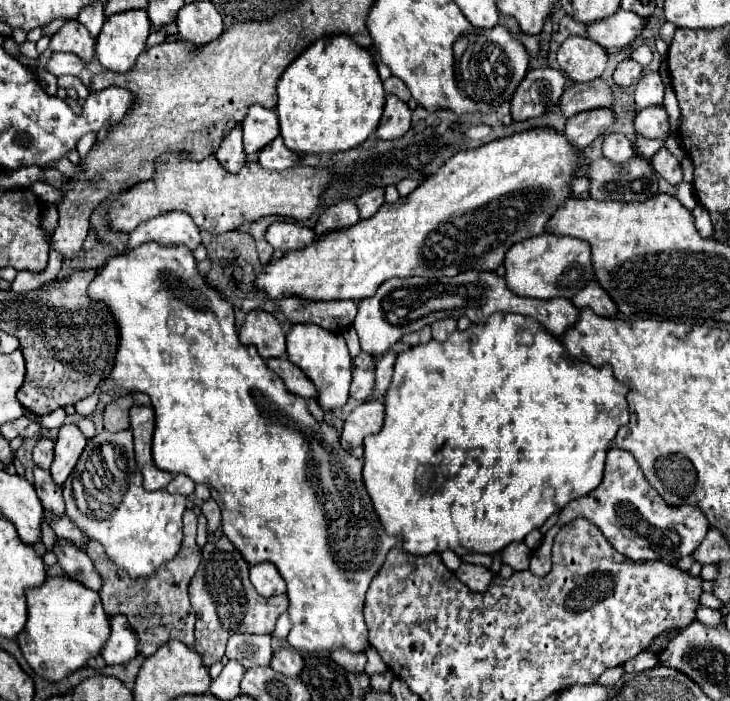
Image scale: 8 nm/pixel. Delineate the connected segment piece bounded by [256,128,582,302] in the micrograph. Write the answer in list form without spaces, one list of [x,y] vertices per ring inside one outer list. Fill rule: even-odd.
[[[534,128],[534,130],[526,130],[526,132],[520,132],[520,134],[514,134],[514,136],[508,136],[508,138],[500,138],[500,140],[494,140],[494,142],[488,142],[480,148],[474,148],[474,150],[464,150],[464,152],[458,152],[452,156],[452,160],[448,160],[434,176],[428,176],[414,192],[410,192],[406,198],[400,198],[398,202],[394,204],[384,204],[374,216],[370,218],[364,218],[364,220],[358,220],[352,228],[346,228],[346,230],[334,230],[334,232],[328,232],[328,234],[322,234],[318,236],[312,244],[304,246],[302,250],[290,250],[286,252],[282,258],[278,260],[272,260],[268,262],[262,272],[258,274],[256,278],[256,288],[262,290],[266,294],[266,298],[270,302],[280,302],[282,296],[298,296],[300,300],[354,300],[354,302],[360,302],[362,298],[368,298],[376,292],[376,288],[386,282],[388,278],[410,278],[410,276],[424,276],[424,278],[444,278],[444,276],[456,276],[460,272],[468,272],[468,270],[496,270],[502,260],[504,260],[504,254],[506,250],[516,244],[516,242],[522,242],[530,236],[538,236],[546,230],[546,222],[548,218],[554,214],[558,202],[564,202],[570,198],[570,192],[566,192],[566,184],[570,182],[570,176],[574,174],[574,170],[578,168],[578,160],[580,160],[580,152],[576,148],[570,148],[570,144],[566,144],[564,136],[550,130],[550,128]]]

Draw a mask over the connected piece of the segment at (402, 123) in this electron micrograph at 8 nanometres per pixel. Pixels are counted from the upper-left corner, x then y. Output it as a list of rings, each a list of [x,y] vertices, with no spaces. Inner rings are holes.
[[[386,96],[384,114],[380,120],[380,126],[376,130],[376,136],[380,140],[396,140],[402,138],[410,130],[410,108],[406,102],[398,100],[396,96]]]

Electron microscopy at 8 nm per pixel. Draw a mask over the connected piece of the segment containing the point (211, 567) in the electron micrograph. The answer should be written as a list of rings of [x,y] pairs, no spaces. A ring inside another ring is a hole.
[[[220,536],[216,542],[208,542],[202,548],[202,564],[190,582],[190,600],[196,612],[196,646],[204,666],[222,660],[226,640],[234,632],[272,634],[280,614],[288,610],[288,596],[278,594],[272,598],[260,596],[248,580],[250,566],[240,558],[236,548]]]

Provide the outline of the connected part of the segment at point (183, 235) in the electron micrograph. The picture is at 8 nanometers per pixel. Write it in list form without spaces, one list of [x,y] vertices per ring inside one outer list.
[[[164,212],[142,224],[138,224],[128,238],[128,250],[144,244],[146,240],[156,240],[160,244],[184,244],[190,250],[200,246],[200,230],[186,212]]]

